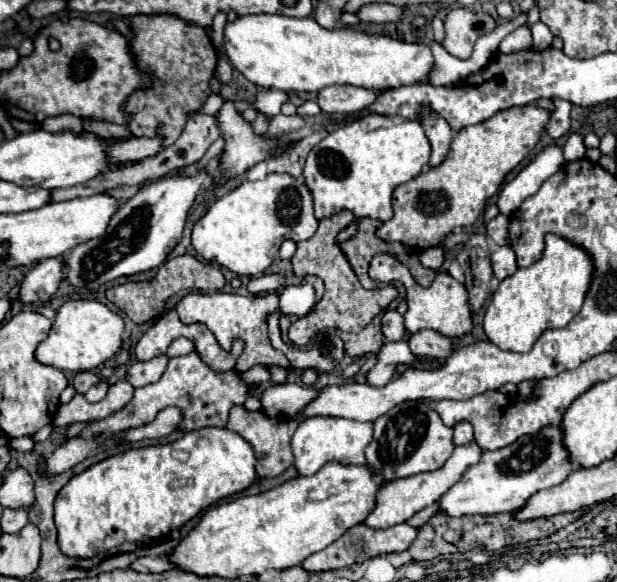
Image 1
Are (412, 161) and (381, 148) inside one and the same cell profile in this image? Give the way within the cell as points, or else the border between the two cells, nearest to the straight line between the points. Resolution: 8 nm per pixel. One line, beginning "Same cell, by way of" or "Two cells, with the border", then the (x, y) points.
Same cell, by way of (403, 164)

